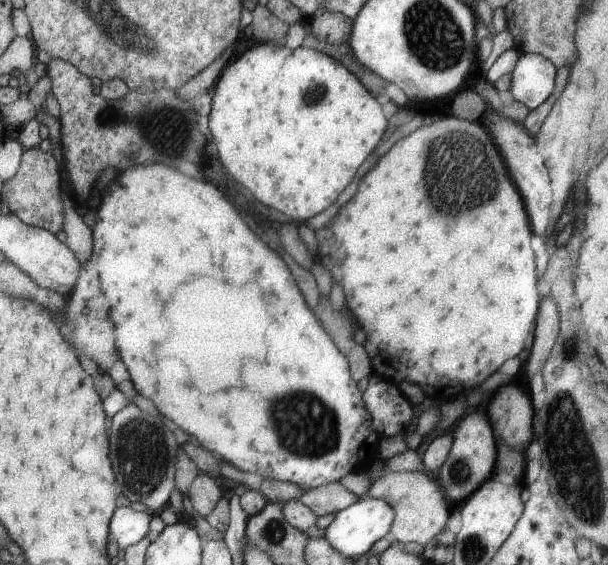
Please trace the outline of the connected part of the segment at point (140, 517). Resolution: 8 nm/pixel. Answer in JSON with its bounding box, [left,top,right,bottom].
[108,506,151,549]

